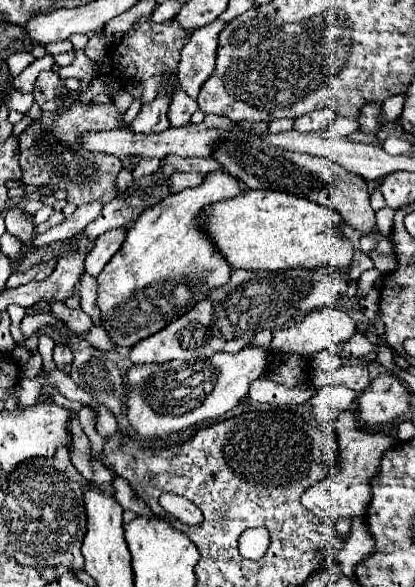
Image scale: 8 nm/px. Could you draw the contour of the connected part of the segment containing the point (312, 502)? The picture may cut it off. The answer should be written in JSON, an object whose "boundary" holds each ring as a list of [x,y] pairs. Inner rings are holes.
{"boundary":[[[342,412],[338,420],[333,422],[333,427],[338,438],[338,464],[324,480],[310,486],[302,494],[302,506],[332,524],[340,518],[356,518],[366,514],[370,502],[370,478],[374,476],[374,472],[378,472],[382,454],[398,442],[394,436],[364,432],[352,412]]]}

